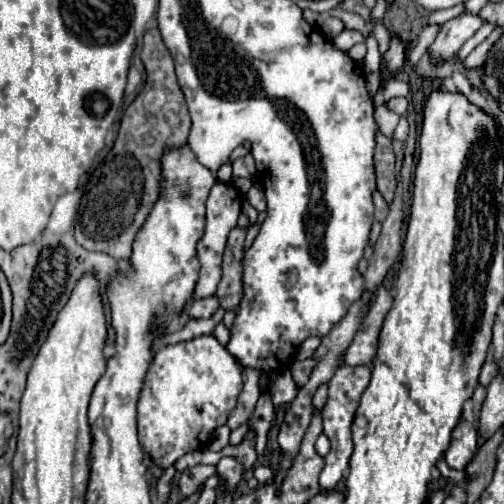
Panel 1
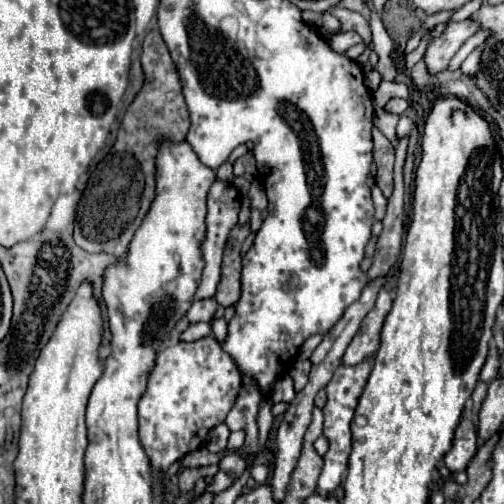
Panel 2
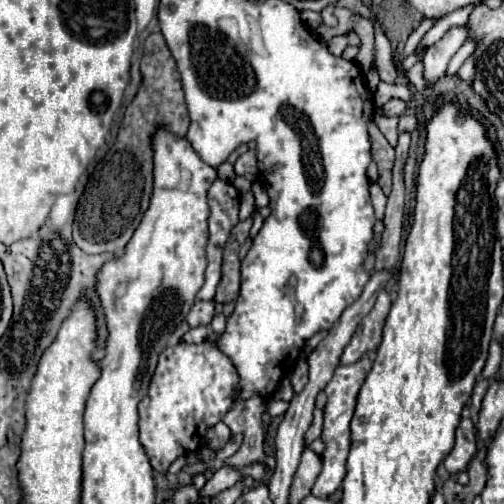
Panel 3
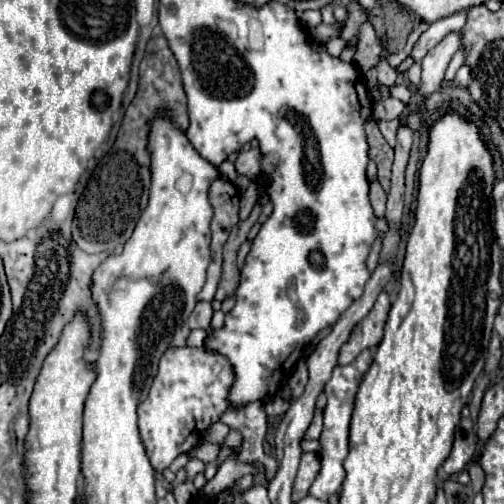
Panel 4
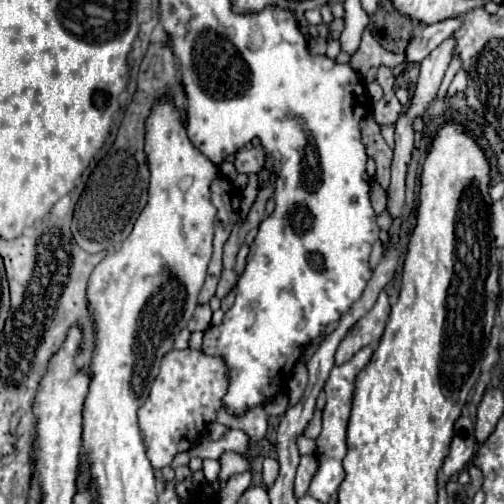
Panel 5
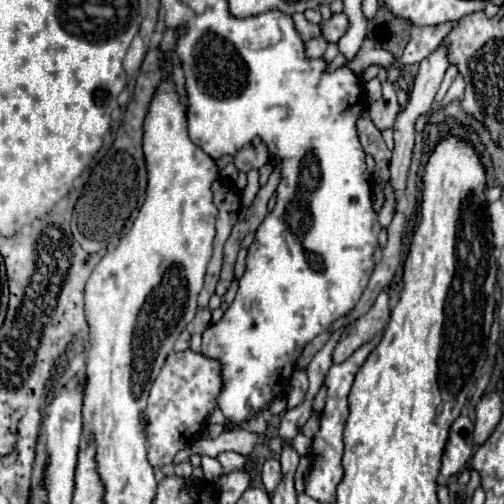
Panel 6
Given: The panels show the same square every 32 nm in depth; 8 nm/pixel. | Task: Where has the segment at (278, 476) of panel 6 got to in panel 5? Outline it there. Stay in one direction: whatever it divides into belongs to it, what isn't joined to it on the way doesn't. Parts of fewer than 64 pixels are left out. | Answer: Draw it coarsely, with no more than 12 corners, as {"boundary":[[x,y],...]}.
{"boundary":[[264,460],[264,486],[272,488],[278,476],[278,460]]}

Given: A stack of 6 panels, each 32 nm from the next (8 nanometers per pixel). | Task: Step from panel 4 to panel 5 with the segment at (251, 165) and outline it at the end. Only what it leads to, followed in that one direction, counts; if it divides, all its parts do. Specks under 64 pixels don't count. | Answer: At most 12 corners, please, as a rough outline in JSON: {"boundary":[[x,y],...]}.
{"boundary":[[260,144],[238,150],[234,166],[244,174],[260,172],[266,152]]}

